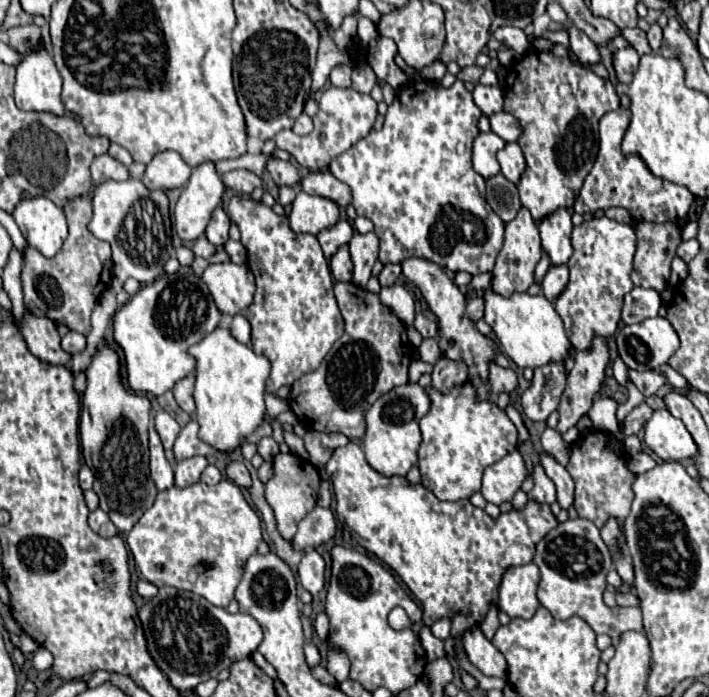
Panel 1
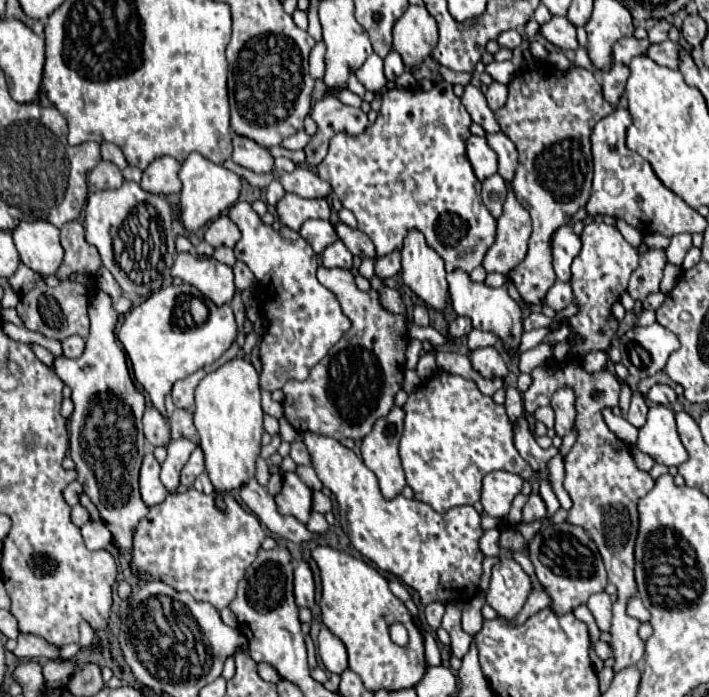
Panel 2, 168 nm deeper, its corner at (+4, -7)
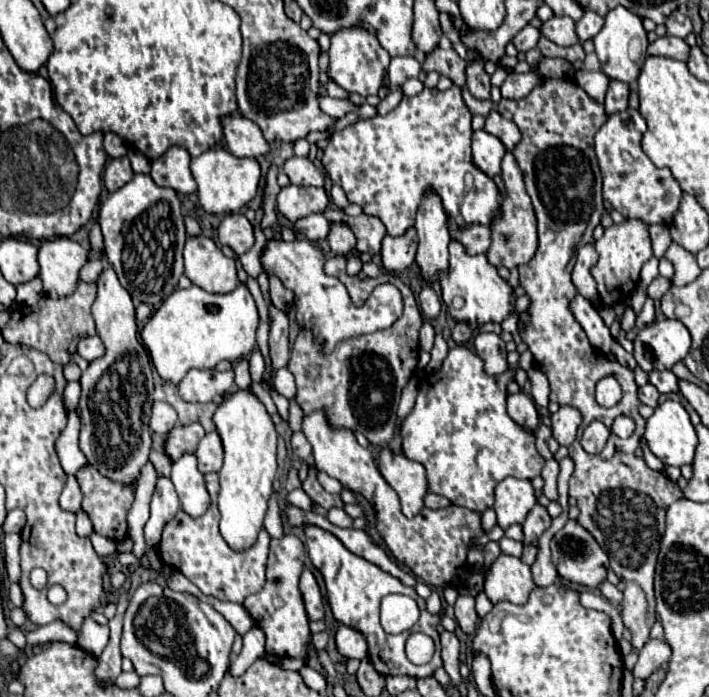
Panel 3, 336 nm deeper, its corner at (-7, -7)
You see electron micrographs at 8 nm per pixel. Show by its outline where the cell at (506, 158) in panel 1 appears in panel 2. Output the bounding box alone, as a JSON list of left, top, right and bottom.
[486,133,518,183]

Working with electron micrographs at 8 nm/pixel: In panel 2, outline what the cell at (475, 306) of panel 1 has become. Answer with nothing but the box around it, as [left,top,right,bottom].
[450,317,472,337]

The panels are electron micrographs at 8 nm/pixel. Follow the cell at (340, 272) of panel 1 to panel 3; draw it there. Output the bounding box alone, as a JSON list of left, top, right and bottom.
[327,223,355,255]

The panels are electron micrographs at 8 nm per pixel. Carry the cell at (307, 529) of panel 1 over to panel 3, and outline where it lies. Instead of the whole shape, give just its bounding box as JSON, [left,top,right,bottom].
[327,507,353,527]

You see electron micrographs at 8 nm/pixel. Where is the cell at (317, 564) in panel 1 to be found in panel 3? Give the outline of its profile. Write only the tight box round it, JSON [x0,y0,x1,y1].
[299,569,325,621]

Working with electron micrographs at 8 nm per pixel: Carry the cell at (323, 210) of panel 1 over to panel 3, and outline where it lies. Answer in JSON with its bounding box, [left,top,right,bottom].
[277,185,329,223]

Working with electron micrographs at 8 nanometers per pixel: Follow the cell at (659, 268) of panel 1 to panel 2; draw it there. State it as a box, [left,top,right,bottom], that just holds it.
[628,249,666,301]

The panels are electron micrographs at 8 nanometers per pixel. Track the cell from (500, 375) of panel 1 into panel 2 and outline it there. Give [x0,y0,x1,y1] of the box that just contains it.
[470,347,508,379]

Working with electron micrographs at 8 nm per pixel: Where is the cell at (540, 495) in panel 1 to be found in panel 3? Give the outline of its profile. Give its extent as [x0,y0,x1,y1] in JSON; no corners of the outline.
[521,503,551,547]

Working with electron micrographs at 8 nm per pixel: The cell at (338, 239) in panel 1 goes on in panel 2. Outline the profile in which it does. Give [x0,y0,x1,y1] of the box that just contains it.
[300,219,340,255]

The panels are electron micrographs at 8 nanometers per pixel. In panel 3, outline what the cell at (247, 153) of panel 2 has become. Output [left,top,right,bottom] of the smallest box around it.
[223,113,269,157]

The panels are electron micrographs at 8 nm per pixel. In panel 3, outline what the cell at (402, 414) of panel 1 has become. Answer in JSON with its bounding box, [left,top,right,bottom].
[379,449,425,517]

